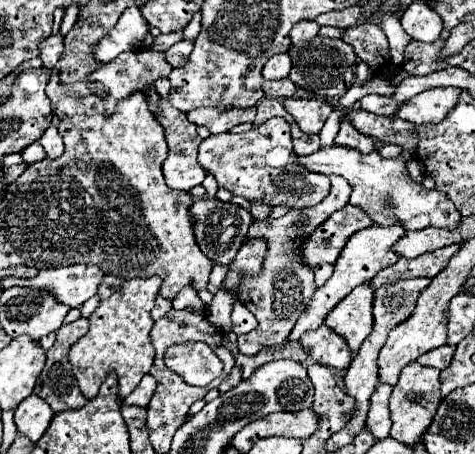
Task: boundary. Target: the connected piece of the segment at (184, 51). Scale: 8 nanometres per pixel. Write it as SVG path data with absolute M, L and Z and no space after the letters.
M183 39L183 41L175 43L173 47L169 47L169 49L165 51L165 57L167 57L167 61L169 61L173 67L181 67L181 65L189 59L191 51L193 51L193 41L191 41L191 39Z

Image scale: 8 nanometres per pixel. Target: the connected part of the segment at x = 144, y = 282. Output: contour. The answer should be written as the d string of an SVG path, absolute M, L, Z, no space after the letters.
M159 277L129 279L115 295L103 299L95 313L89 317L87 335L79 339L69 351L69 363L73 367L75 379L85 399L93 399L97 395L101 383L111 371L115 371L119 377L121 399L125 399L149 373L155 359L155 347L149 339L149 331L155 323L151 319L151 309L155 305L159 287L161 287Z

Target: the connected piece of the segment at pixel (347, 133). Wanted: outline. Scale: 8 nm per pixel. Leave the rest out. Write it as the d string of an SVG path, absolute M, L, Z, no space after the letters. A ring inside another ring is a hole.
M347 119L341 121L341 129L339 129L337 137L335 137L335 143L337 145L345 145L345 147L353 147L353 149L359 149L363 153L375 149L373 139L367 137L367 135L363 135L363 133L359 133L355 129L355 125L351 121L347 121Z

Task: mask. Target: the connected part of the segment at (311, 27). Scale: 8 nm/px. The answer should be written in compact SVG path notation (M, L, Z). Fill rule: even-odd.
M303 19L303 21L299 21L299 23L291 29L289 37L291 37L291 43L295 45L295 43L303 43L303 41L313 39L313 37L317 35L317 31L319 31L319 25L317 25L315 21Z

